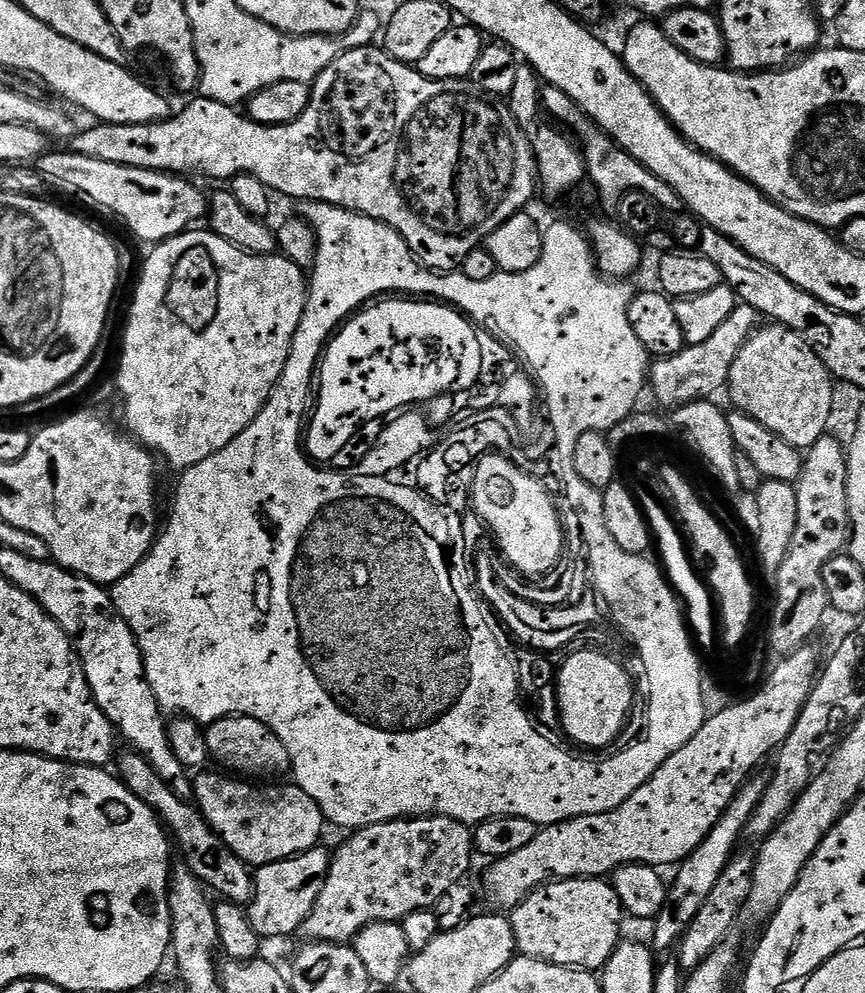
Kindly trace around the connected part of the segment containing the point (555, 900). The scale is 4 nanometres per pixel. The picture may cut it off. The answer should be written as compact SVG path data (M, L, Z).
M604 878L558 880L535 888L519 906L511 909L510 919L521 957L559 964L562 968L600 970L621 943L618 894Z

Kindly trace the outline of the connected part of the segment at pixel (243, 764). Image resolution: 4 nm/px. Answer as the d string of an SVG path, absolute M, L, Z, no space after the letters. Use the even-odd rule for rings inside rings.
M227 716L207 725L204 737L208 743L208 755L217 760L221 769L240 778L280 778L289 771L290 754L282 746L282 738L274 734L258 718L249 716ZM229 768L229 769L228 769ZM264 776L264 777L260 777Z

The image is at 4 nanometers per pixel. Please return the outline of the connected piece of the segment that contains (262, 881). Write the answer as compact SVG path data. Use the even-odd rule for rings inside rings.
M317 846L300 856L291 856L289 860L279 860L273 864L262 864L255 869L256 896L247 905L246 911L261 938L292 936L295 932L297 935L303 929L324 885L329 859L329 849Z

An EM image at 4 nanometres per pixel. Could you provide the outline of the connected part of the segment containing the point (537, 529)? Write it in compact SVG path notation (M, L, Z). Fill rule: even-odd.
M499 454L481 456L475 463L470 503L475 515L499 533L495 541L503 556L526 568L541 568L557 561L564 525L553 510L549 489L536 482L531 472L518 470L514 462Z

